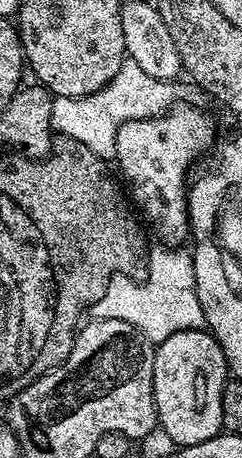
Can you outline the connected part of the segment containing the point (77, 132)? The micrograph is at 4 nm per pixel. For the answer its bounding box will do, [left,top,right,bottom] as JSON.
[50,58,186,157]

